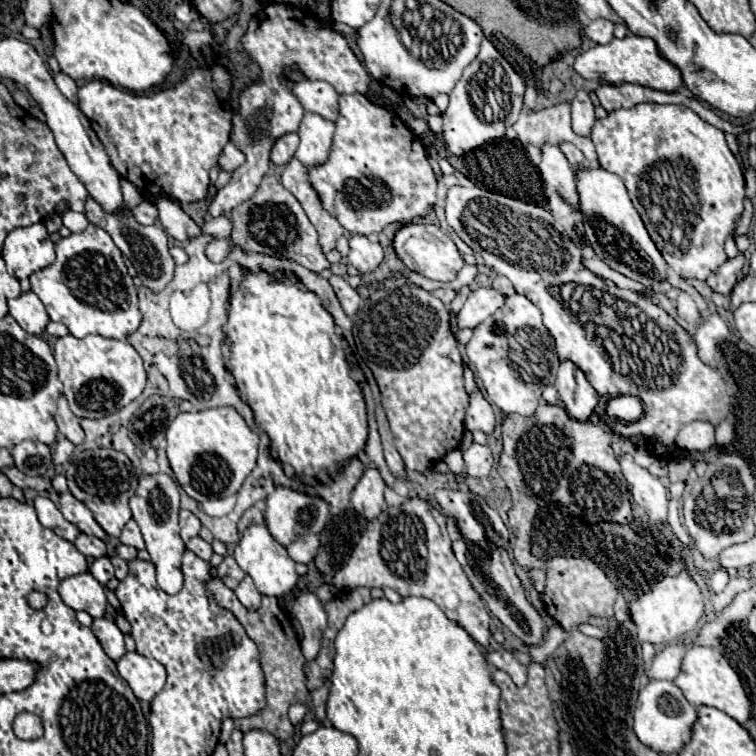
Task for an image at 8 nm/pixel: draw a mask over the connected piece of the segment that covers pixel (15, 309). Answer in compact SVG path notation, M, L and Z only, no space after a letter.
M33 290L9 300L9 314L29 334L41 334L49 322L45 306Z

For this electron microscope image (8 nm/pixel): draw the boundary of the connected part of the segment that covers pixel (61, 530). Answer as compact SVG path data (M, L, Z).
M37 496L35 502L33 502L33 506L35 506L35 510L37 510L39 522L41 522L45 528L53 530L57 536L73 542L73 540L81 534L75 524L71 524L71 522L67 522L67 520L63 518L63 514L59 512L59 508L57 508L49 498Z

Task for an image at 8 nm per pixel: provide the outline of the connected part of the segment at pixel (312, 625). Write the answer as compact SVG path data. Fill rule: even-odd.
M303 590L295 598L291 614L295 620L299 620L299 624L303 628L303 636L305 636L301 642L303 654L307 660L313 660L321 648L321 634L327 626L327 616L325 616L323 604L315 592Z

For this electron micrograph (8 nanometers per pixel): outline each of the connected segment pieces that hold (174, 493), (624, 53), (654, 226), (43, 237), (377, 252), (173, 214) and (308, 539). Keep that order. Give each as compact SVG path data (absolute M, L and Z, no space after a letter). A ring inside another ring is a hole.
M141 474L139 486L129 500L129 506L133 512L133 520L141 528L147 552L151 554L151 562L157 568L157 584L167 594L177 594L183 586L181 554L185 550L185 544L179 536L179 490L175 480L167 474Z
M627 34L625 38L613 38L605 46L593 46L581 54L575 56L573 70L587 78L587 80L603 80L609 84L641 84L653 90L663 90L663 92L675 92L683 86L681 74L675 66L671 66L667 60L663 60L655 48L655 42L651 38Z
M647 102L609 112L605 118L595 122L589 138L597 148L599 164L623 178L629 198L637 208L651 240L657 244L657 250L663 254L673 272L685 280L705 280L727 260L723 242L741 218L745 178L721 130L701 120L687 106Z
M43 222L15 228L5 238L1 256L7 272L15 278L29 278L33 272L53 264L55 248Z
M351 236L349 246L351 246L351 250L347 254L347 260L361 274L373 272L383 260L383 250L381 250L379 242L371 242L367 236Z
M155 198L153 204L159 210L159 222L163 224L163 228L167 232L171 232L171 236L175 240L185 242L185 240L201 236L201 226L195 224L193 218L187 216L179 204L175 204L167 198Z
M309 534L309 536L299 536L293 544L289 544L287 552L295 562L309 564L315 558L317 548L319 548L319 538L315 534Z

